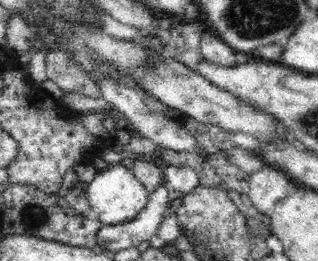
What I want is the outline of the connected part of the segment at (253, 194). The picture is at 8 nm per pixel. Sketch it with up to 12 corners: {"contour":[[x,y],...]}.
{"contour":[[265,164],[249,175],[247,197],[261,213],[299,187]]}

